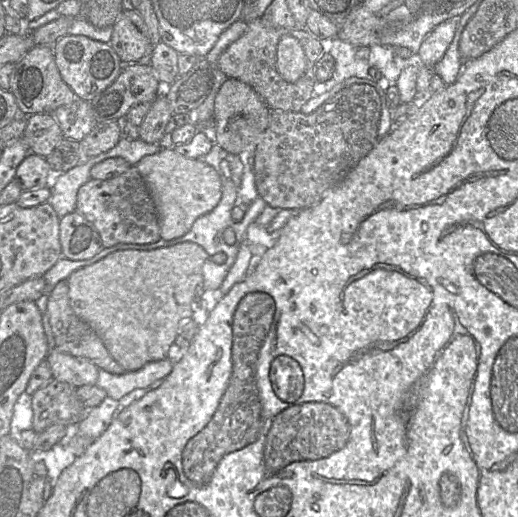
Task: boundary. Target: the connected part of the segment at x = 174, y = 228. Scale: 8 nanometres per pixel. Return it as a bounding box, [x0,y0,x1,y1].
[135,147,222,240]

